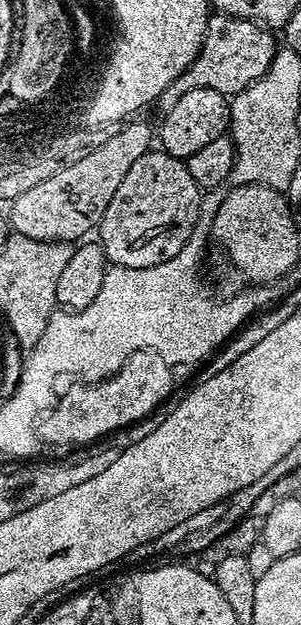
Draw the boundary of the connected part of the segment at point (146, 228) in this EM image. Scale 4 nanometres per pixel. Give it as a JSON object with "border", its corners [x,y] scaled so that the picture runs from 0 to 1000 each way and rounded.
{"border":[[[495,238],[445,266],[432,277],[392,296],[365,328],[352,328],[352,341],[332,350],[326,387],[346,400],[346,410],[379,427],[429,427],[432,430],[498,430],[512,424],[538,424],[538,418],[565,418],[578,405],[605,405],[605,392],[631,386],[631,379],[658,368],[668,355],[664,326],[671,302],[631,283],[625,262],[608,254],[581,254],[542,238]]]}

